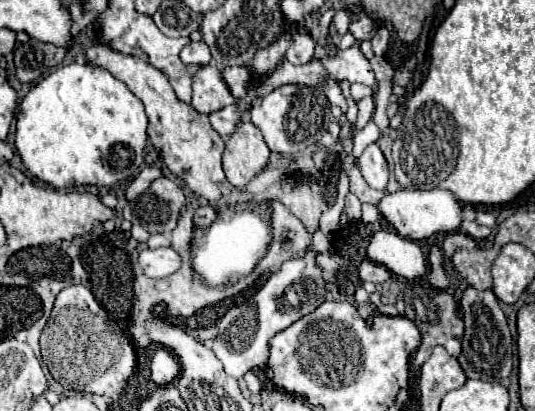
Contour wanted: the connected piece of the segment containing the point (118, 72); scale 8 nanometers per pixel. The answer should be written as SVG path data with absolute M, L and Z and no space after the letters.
M89 46L87 58L97 66L107 68L115 78L125 82L131 88L131 92L145 104L145 112L149 118L147 136L159 150L167 170L179 176L193 194L209 202L217 202L221 198L219 184L225 180L221 168L221 154L225 148L225 140L213 130L209 118L195 112L189 104L177 100L167 76L163 76L163 72L159 72L157 68L135 56L127 56L105 46Z

